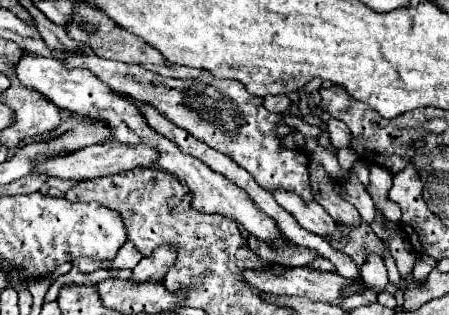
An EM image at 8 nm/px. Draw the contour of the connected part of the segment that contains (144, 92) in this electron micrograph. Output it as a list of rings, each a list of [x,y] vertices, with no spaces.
[[[87,52],[87,56],[65,58],[65,64],[73,68],[87,68],[111,90],[125,92],[139,102],[155,106],[161,114],[165,114],[171,122],[187,130],[191,136],[219,150],[221,154],[237,162],[241,168],[245,168],[261,188],[269,192],[287,190],[307,202],[313,200],[307,154],[303,150],[281,148],[281,138],[275,134],[275,126],[283,120],[283,116],[265,110],[263,98],[251,96],[241,82],[217,78],[207,70],[195,80],[163,78],[151,70],[145,70],[139,64],[125,64],[117,60],[99,58],[93,52]]]

